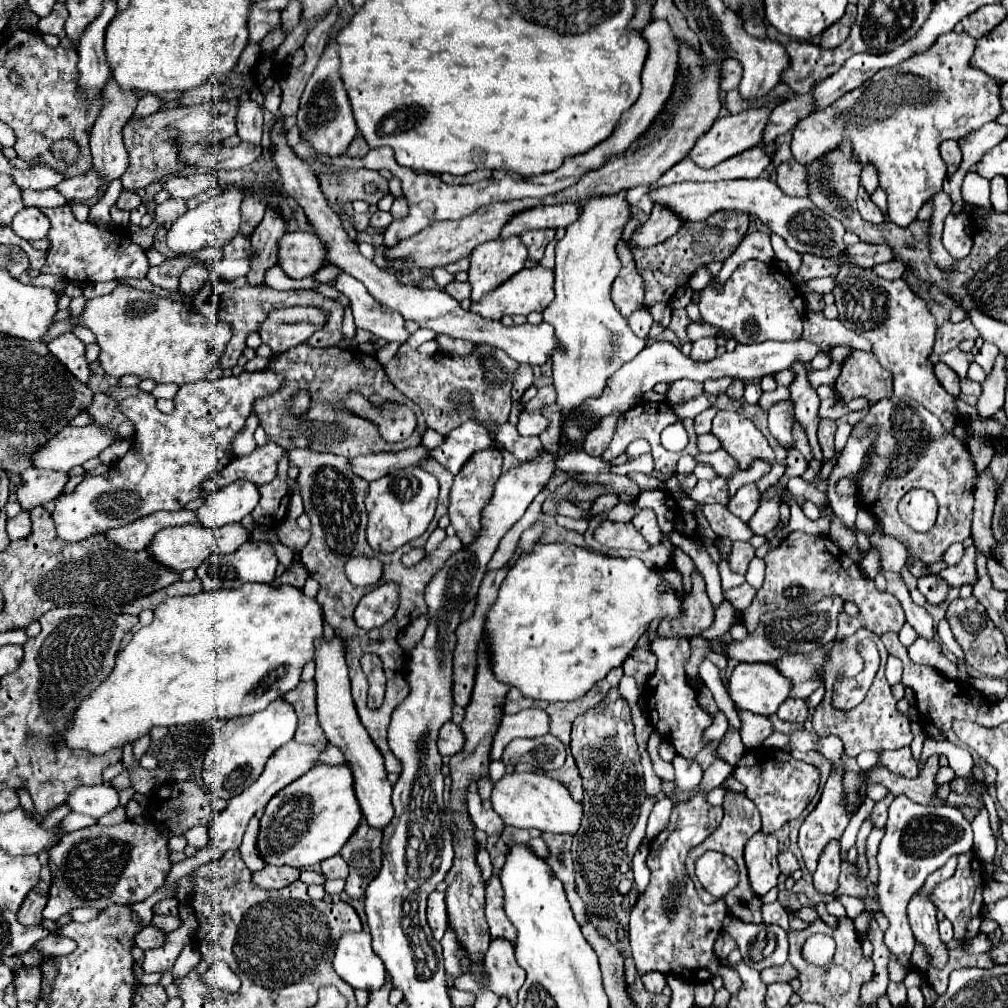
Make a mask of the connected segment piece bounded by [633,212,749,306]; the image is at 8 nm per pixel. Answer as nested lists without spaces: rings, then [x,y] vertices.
[[[717,212],[705,222],[683,222],[679,232],[669,240],[651,248],[633,248],[633,258],[639,274],[645,280],[645,306],[671,302],[677,286],[685,282],[699,264],[725,260],[741,244],[749,228],[749,216],[743,212]]]

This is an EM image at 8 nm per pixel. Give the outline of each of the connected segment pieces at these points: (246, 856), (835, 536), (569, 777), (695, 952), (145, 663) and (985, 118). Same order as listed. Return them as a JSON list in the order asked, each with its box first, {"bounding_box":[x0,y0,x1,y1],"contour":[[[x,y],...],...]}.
[{"bounding_box":[239,818,265,872],"contour":[[[251,818],[249,826],[247,826],[247,832],[243,836],[241,848],[239,848],[241,858],[245,860],[245,864],[247,864],[247,868],[251,872],[255,872],[255,870],[265,866],[265,860],[261,858],[261,852],[257,848],[257,836],[259,836],[259,818]]]},{"bounding_box":[829,518,857,552],"contour":[[[839,518],[833,520],[831,524],[831,532],[829,532],[829,538],[835,542],[835,546],[843,552],[847,552],[851,546],[857,546],[857,540],[855,540],[855,532],[849,532],[845,530],[843,522]]]},{"bounding_box":[549,752,583,800],"contour":[[[567,752],[565,764],[563,764],[559,770],[549,772],[549,776],[555,778],[555,780],[559,780],[559,782],[563,782],[563,784],[569,788],[571,796],[575,796],[575,800],[581,800],[581,798],[583,798],[583,782],[581,782],[581,774],[579,774],[579,768],[577,768],[577,764],[575,764],[571,752]]]},{"bounding_box":[629,792,741,994],"contour":[[[699,792],[691,800],[677,804],[675,812],[679,818],[675,818],[673,824],[649,846],[651,856],[647,856],[647,866],[651,870],[651,882],[631,910],[629,936],[637,972],[641,976],[653,970],[663,974],[677,974],[679,978],[685,978],[693,984],[711,980],[715,974],[721,974],[725,988],[731,994],[737,994],[737,990],[741,990],[741,982],[735,978],[737,974],[721,970],[713,952],[713,944],[721,934],[721,920],[727,916],[725,902],[717,900],[711,906],[705,906],[685,872],[685,856],[689,848],[703,842],[721,824],[723,808],[711,806],[707,802],[707,792]]]},{"bounding_box":[65,584,323,754],"contour":[[[243,584],[237,590],[215,590],[215,592],[199,592],[189,596],[171,596],[163,600],[161,606],[155,608],[155,620],[133,634],[131,642],[125,650],[117,656],[117,664],[109,678],[93,692],[87,700],[83,700],[75,712],[73,728],[65,732],[65,744],[69,748],[85,748],[93,754],[103,754],[115,746],[123,746],[125,742],[135,742],[139,736],[147,734],[153,726],[173,726],[173,724],[187,724],[187,722],[201,722],[201,720],[229,720],[245,714],[253,714],[257,710],[265,710],[273,700],[281,698],[285,692],[293,690],[299,680],[305,664],[315,660],[315,640],[323,640],[323,612],[317,604],[317,598],[309,598],[303,590],[289,586],[289,584]]]},{"bounding_box":[791,32,1003,226],"contour":[[[947,32],[929,48],[929,52],[921,52],[921,56],[913,56],[913,60],[903,60],[893,68],[883,68],[869,78],[869,84],[855,88],[841,96],[837,102],[829,104],[823,110],[811,112],[805,120],[801,120],[793,132],[791,152],[793,158],[807,166],[813,160],[825,156],[825,152],[833,152],[841,140],[849,140],[853,144],[853,152],[857,152],[859,166],[873,164],[879,176],[879,186],[887,192],[889,198],[889,220],[897,226],[909,226],[921,206],[931,200],[937,192],[941,192],[945,180],[945,162],[939,154],[939,146],[943,140],[961,140],[973,130],[979,130],[1003,112],[999,84],[985,76],[979,68],[973,68],[969,60],[973,58],[975,38],[967,32]]]}]

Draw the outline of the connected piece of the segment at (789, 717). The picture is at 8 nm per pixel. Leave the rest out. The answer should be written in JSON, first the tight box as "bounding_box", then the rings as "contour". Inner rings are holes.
{"bounding_box":[777,698,807,724],"contour":[[[789,698],[789,700],[785,700],[785,704],[781,704],[781,708],[777,710],[777,716],[785,722],[803,724],[807,718],[807,704],[805,704],[805,700]]]}

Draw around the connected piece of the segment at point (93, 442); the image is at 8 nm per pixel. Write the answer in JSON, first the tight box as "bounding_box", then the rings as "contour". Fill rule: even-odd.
{"bounding_box":[31,424,117,472],"contour":[[[101,424],[63,428],[43,448],[31,454],[31,462],[37,468],[69,472],[73,466],[81,466],[89,458],[99,456],[117,440],[117,434],[101,428]]]}

